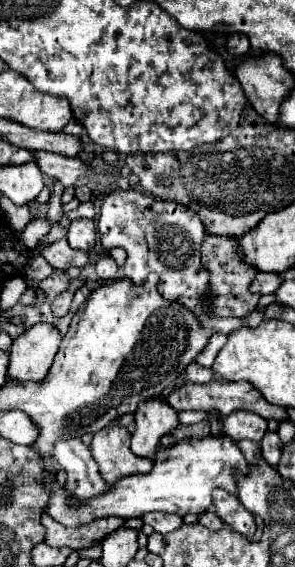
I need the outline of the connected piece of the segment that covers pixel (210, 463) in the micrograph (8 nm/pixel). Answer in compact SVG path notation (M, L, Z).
M204 437L204 439L184 439L178 441L170 449L158 449L154 467L148 475L130 475L120 479L110 491L98 499L92 501L78 501L74 495L60 487L56 483L56 473L46 471L46 485L52 491L50 503L46 507L46 513L66 527L78 527L84 523L90 523L100 517L120 517L130 519L138 517L148 511L162 511L162 513L176 513L184 517L186 513L200 515L212 505L212 491L216 487L236 493L236 479L234 469L242 469L242 473L248 473L248 463L238 449L238 445L230 437Z

